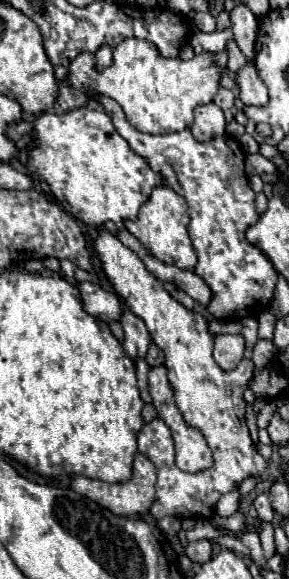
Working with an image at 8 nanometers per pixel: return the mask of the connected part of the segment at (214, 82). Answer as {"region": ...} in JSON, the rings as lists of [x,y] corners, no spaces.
{"region":[[[126,38],[114,48],[112,66],[96,70],[94,54],[78,54],[68,66],[68,76],[58,82],[58,104],[64,112],[82,108],[100,96],[116,100],[126,120],[144,134],[172,134],[192,126],[192,112],[200,104],[210,104],[220,88],[220,68],[226,66],[226,50],[220,54],[202,52],[192,60],[164,58],[154,44]]]}

